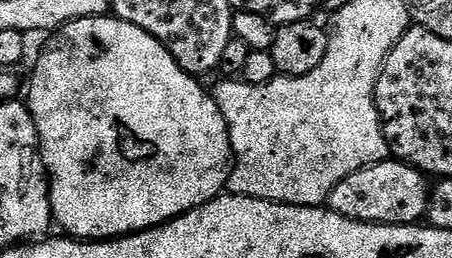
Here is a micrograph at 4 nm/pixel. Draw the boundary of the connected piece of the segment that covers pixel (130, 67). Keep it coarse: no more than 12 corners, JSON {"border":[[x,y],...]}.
{"border":[[116,16],[33,70],[56,225],[116,240],[226,193],[217,99]]}

